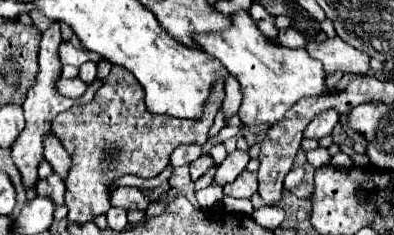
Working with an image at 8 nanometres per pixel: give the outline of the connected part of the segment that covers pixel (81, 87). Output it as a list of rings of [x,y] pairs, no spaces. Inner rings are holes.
[[[60,78],[58,90],[62,90],[62,94],[66,94],[68,98],[80,98],[80,96],[84,96],[84,92],[88,90],[88,84],[82,82],[80,78],[72,78],[72,80]]]

